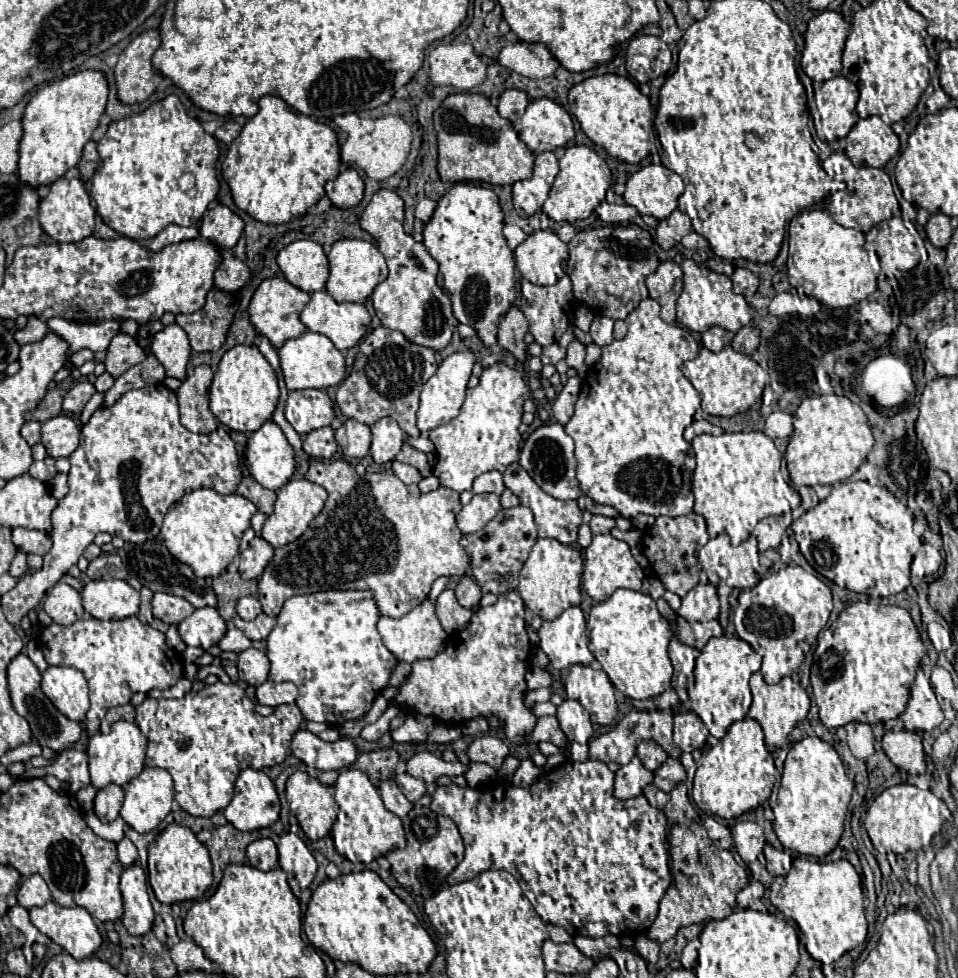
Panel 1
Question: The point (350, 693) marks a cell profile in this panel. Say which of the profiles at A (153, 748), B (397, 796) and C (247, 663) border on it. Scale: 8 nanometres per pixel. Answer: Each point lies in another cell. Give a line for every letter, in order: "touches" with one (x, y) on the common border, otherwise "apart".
A: touches (300, 710)
B: apart
C: touches (269, 663)

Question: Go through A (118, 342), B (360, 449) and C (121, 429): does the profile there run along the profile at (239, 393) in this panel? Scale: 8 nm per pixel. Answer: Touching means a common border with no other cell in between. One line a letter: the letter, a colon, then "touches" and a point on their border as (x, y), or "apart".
A: apart
B: apart
C: touches (223, 426)

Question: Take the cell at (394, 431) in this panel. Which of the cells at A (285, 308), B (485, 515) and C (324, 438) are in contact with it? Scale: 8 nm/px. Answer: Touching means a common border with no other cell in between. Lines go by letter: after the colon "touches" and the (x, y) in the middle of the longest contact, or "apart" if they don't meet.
A: apart
B: apart
C: apart

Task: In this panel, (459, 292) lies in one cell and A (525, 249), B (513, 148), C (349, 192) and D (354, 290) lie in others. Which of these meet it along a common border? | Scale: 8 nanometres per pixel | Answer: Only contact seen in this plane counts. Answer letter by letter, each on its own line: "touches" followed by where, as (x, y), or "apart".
A: touches (514, 263)
B: touches (470, 181)
C: apart
D: apart

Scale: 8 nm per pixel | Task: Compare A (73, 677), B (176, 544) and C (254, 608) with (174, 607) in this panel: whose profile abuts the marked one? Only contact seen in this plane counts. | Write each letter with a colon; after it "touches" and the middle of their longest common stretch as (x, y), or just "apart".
A: apart
B: apart
C: apart

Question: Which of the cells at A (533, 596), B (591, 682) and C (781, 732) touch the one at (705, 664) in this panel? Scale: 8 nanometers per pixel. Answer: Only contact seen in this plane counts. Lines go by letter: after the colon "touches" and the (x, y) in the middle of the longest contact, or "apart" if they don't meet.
A: apart
B: apart
C: touches (749, 681)

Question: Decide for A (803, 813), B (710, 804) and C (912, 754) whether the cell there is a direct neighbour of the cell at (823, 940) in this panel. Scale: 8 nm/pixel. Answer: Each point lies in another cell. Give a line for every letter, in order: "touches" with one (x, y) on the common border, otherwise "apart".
A: touches (808, 856)
B: apart
C: apart

